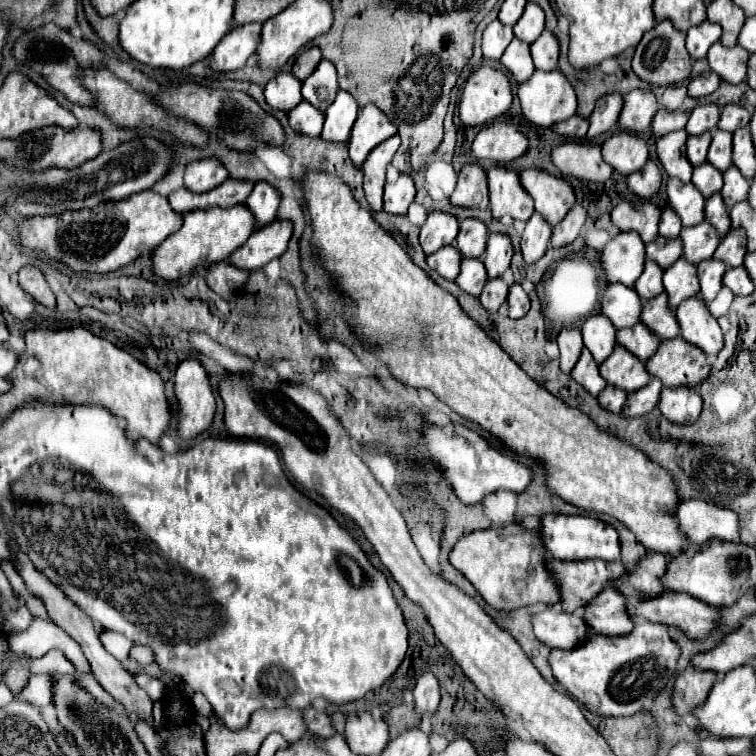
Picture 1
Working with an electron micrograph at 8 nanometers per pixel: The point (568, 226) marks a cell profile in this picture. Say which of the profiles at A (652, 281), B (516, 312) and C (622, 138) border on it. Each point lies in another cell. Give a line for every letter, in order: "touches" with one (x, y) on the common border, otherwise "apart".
A: apart
B: apart
C: apart

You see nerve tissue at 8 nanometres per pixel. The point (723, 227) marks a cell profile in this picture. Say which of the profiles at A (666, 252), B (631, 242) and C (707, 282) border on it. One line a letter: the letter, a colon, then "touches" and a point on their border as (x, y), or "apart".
A: apart
B: apart
C: apart

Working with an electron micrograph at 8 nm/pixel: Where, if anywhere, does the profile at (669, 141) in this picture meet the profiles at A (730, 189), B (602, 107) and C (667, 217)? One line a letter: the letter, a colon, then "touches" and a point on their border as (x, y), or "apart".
A: apart
B: apart
C: apart

